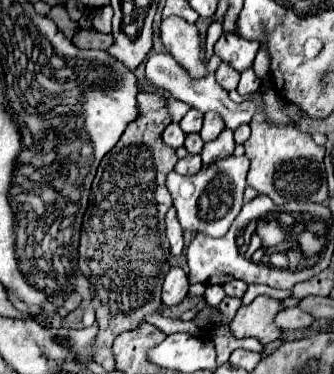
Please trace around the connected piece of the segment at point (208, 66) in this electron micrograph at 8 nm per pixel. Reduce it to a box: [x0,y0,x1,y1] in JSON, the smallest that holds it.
[160,16,221,78]

